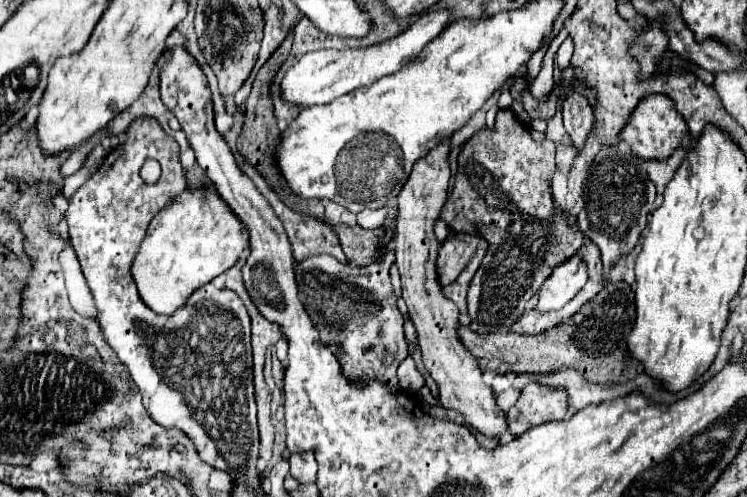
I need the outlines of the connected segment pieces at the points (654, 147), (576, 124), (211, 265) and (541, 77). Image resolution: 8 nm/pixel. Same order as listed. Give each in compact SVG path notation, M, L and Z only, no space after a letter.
M650 94L636 106L634 114L630 116L630 122L622 130L620 140L626 142L640 158L666 160L672 156L674 150L682 146L686 130L688 126L684 118L680 118L680 114L674 110L674 102L666 94Z
M572 94L562 104L562 116L564 116L564 128L570 134L576 150L580 152L586 144L586 138L594 130L594 114L580 94Z
M210 186L208 190L184 190L150 222L148 236L142 240L130 272L142 302L156 314L170 316L186 304L194 290L232 268L246 246L246 228Z
M562 30L562 32L552 40L552 44L550 44L546 56L544 56L542 70L540 70L540 74L534 78L534 82L532 82L532 86L530 86L532 96L538 98L538 100L544 100L544 98L548 96L548 92L554 88L554 74L552 74L552 72L554 72L554 54L556 54L558 46L564 42L566 36L568 36L568 32Z

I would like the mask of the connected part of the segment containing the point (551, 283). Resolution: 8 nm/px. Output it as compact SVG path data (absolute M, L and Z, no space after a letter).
M572 256L570 260L562 262L552 276L540 286L538 290L538 312L552 312L560 310L568 300L572 300L582 286L586 284L586 266L580 260L580 256Z

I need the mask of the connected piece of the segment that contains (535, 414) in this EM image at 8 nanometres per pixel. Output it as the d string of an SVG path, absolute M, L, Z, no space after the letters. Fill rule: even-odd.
M530 382L528 386L522 388L520 398L506 414L510 434L518 438L528 428L552 420L564 420L568 412L566 398L568 396L564 390L550 390L546 386L538 386Z

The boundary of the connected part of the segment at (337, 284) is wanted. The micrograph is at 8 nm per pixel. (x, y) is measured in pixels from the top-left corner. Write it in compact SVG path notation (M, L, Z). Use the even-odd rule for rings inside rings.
M392 244L384 252L382 260L368 266L348 266L340 264L336 258L326 254L316 254L298 264L296 280L298 294L306 312L318 324L330 332L330 336L320 336L322 344L334 352L342 364L344 374L362 382L368 378L378 378L392 390L396 390L396 368L408 356L408 344L404 340L404 322L396 306L396 296L390 286L388 268L394 262Z

